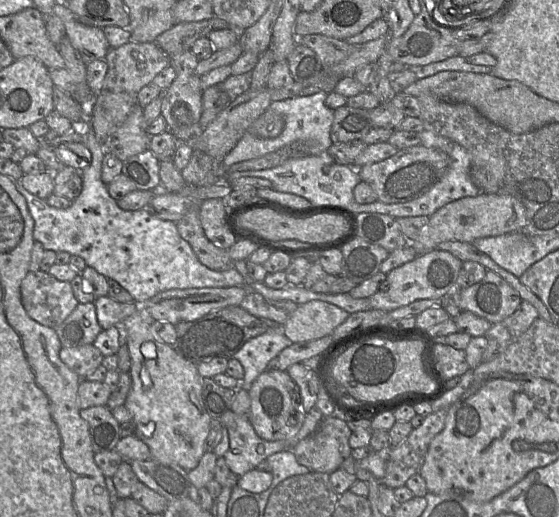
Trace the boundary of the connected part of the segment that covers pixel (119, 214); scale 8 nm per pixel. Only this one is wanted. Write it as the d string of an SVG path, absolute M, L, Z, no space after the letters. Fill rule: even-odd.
M82 121L84 141L91 152L91 163L82 171L82 190L66 209L50 206L18 183L34 220L33 237L44 249L68 252L84 259L87 266L126 289L134 303L143 305L160 292L172 289L244 287L244 276L234 267L215 271L204 266L184 240L176 222L162 220L147 208L125 211L117 205L101 179L103 145L96 139L91 123Z

